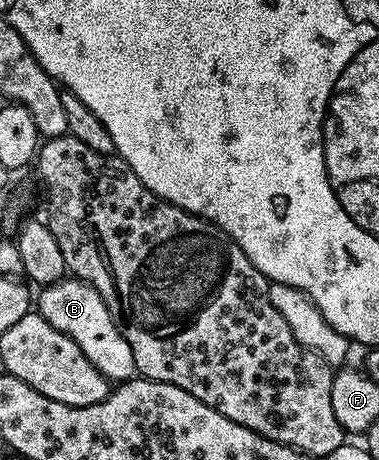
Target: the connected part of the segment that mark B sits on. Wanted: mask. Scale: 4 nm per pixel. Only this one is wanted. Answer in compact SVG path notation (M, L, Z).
M64 278L42 285L37 292L37 311L53 330L61 330L61 334L73 338L73 342L81 346L81 354L85 354L109 382L126 382L136 375L129 342L125 342L121 330L113 322L113 314L109 314L109 306L105 306L101 294L87 281Z

